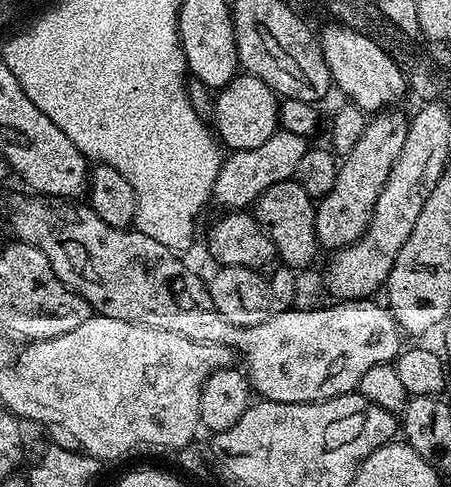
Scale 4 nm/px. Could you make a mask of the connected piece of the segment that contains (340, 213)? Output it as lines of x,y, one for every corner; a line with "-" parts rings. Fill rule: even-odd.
382,110
366,119
359,142
355,142
351,154
340,161
335,184
328,194
316,201
315,234
322,249
345,248
354,244
367,230
375,202
403,150
403,141
407,139
410,117
393,111
397,110

